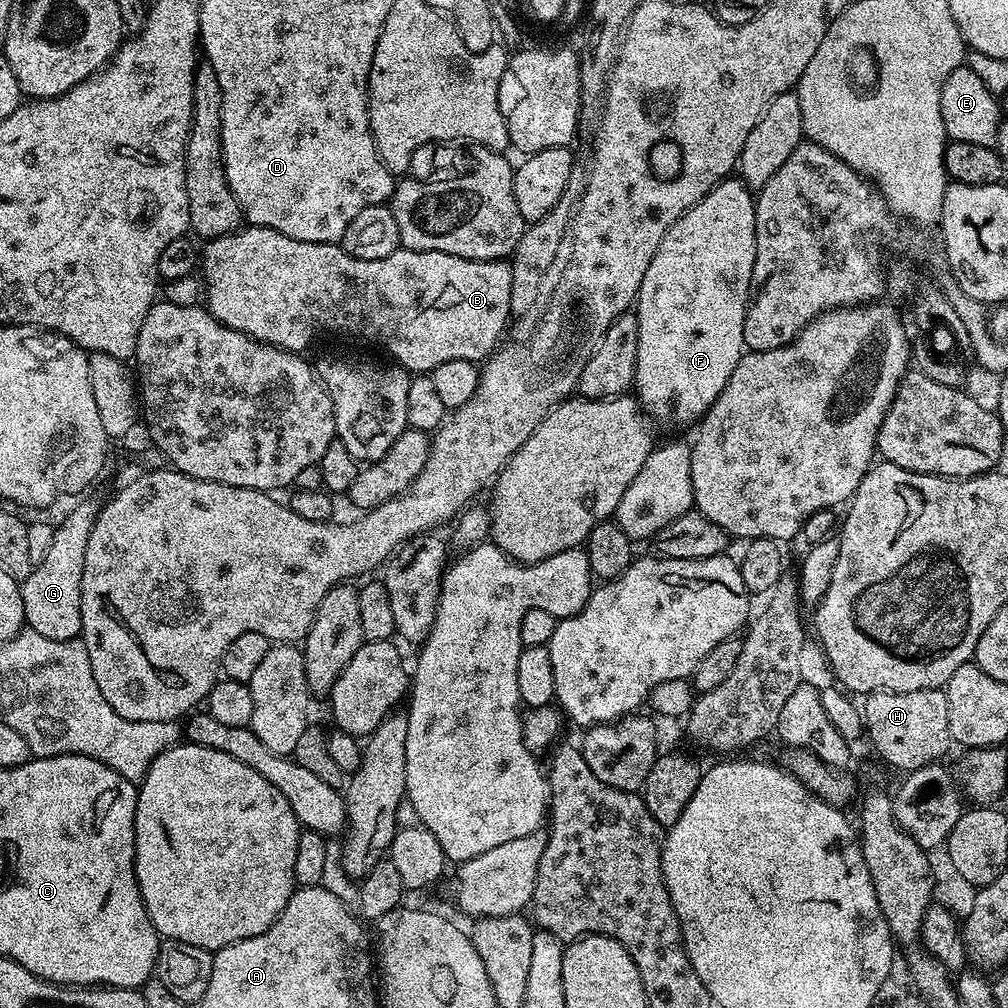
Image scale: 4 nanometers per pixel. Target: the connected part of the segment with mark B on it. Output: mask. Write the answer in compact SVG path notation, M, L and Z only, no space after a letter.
M244 226L229 236L215 236L207 241L202 248L202 280L206 285L206 307L212 313L213 318L221 320L228 328L244 332L255 340L261 340L263 344L273 344L275 348L285 348L287 352L303 353L304 347L315 338L319 332L349 332L352 336L361 336L380 348L389 352L391 359L401 368L412 374L430 374L442 362L454 362L455 360L483 361L492 355L501 343L500 335L508 324L508 315L512 312L514 301L512 299L512 266L504 260L467 260L458 258L454 254L442 254L441 252L415 252L406 247L390 254L386 258L377 260L363 260L346 254L339 243L319 244L318 242L302 242L290 238L273 228L257 228Z

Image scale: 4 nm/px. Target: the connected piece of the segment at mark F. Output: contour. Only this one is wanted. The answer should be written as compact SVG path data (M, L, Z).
M739 178L721 180L702 202L686 210L686 214L666 230L658 254L650 258L650 267L646 269L646 278L642 278L640 295L634 305L638 322L634 392L649 417L695 425L704 419L718 394L722 394L730 382L730 374L734 374L734 366L738 366L746 352L744 319L754 288L755 261L756 202L748 185Z

